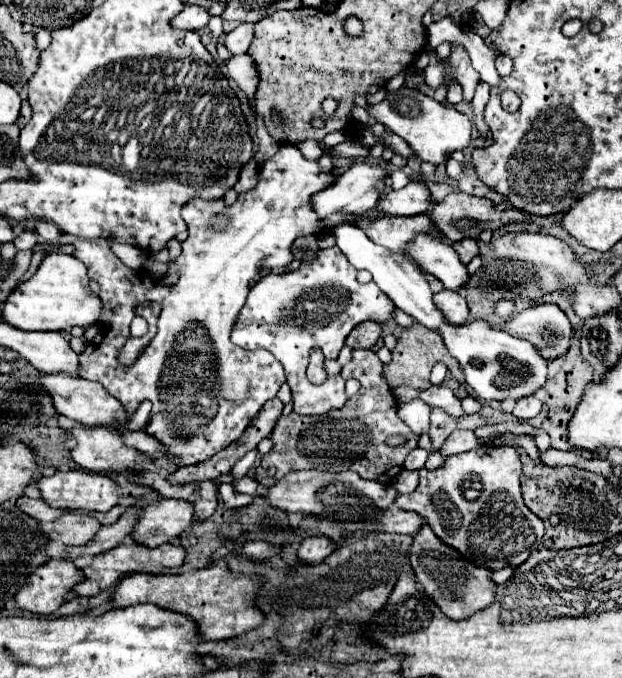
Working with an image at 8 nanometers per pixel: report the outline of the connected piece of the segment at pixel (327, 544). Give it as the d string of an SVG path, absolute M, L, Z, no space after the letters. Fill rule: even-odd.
M307 537L303 539L297 557L303 563L319 563L335 551L335 543L329 537Z

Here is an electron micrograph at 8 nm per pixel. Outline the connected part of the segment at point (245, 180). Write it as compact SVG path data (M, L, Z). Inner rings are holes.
M251 159L239 173L239 179L235 183L235 191L249 191L251 187L255 187L255 179L257 179L257 163L255 159Z

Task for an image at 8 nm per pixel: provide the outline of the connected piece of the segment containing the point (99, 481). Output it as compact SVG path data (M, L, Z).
M73 469L73 471L57 471L53 477L43 477L37 481L37 487L41 489L41 497L51 507L65 507L65 509L89 509L89 511L109 511L119 503L121 487L107 475L91 473L85 469Z

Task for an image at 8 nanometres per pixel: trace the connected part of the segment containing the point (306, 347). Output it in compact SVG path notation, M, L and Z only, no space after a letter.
M329 247L321 249L313 261L303 263L299 269L287 275L267 275L251 287L247 303L233 325L231 341L243 349L269 349L275 355L275 359L285 367L295 413L327 415L345 405L345 379L337 375L329 377L323 385L309 383L305 377L309 351L319 347L325 359L337 359L353 327L369 319L387 323L393 319L395 309L395 303L377 287L375 281L365 285L357 281L357 269L351 267L339 247Z

